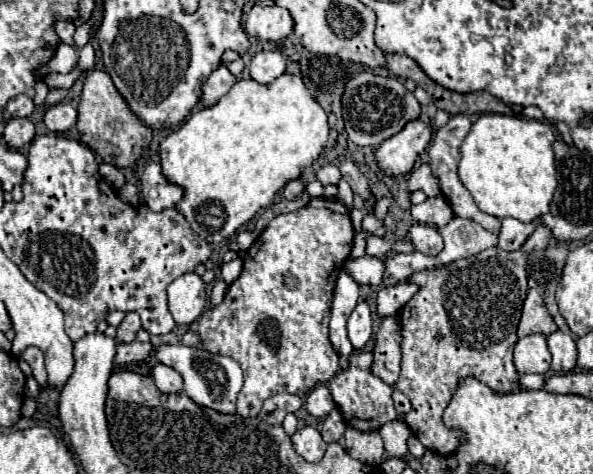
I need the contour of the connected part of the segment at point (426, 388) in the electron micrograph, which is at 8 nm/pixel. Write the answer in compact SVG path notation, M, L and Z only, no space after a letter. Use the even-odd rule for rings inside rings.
M541 223L533 231L533 235L523 243L519 251L505 253L499 247L491 247L481 251L477 257L467 257L449 263L449 267L413 273L407 281L415 283L419 291L403 305L401 309L401 377L397 381L397 389L403 391L411 401L411 411L403 415L403 421L409 425L417 439L431 449L435 455L453 455L455 449L461 445L463 431L451 429L443 423L441 415L449 405L453 393L459 387L463 377L475 377L477 381L485 383L499 395L511 393L511 385L515 387L519 373L513 365L513 345L517 341L517 323L521 317L521 307L527 295L525 285L525 265L527 255L533 249L545 249L551 241L551 231Z

